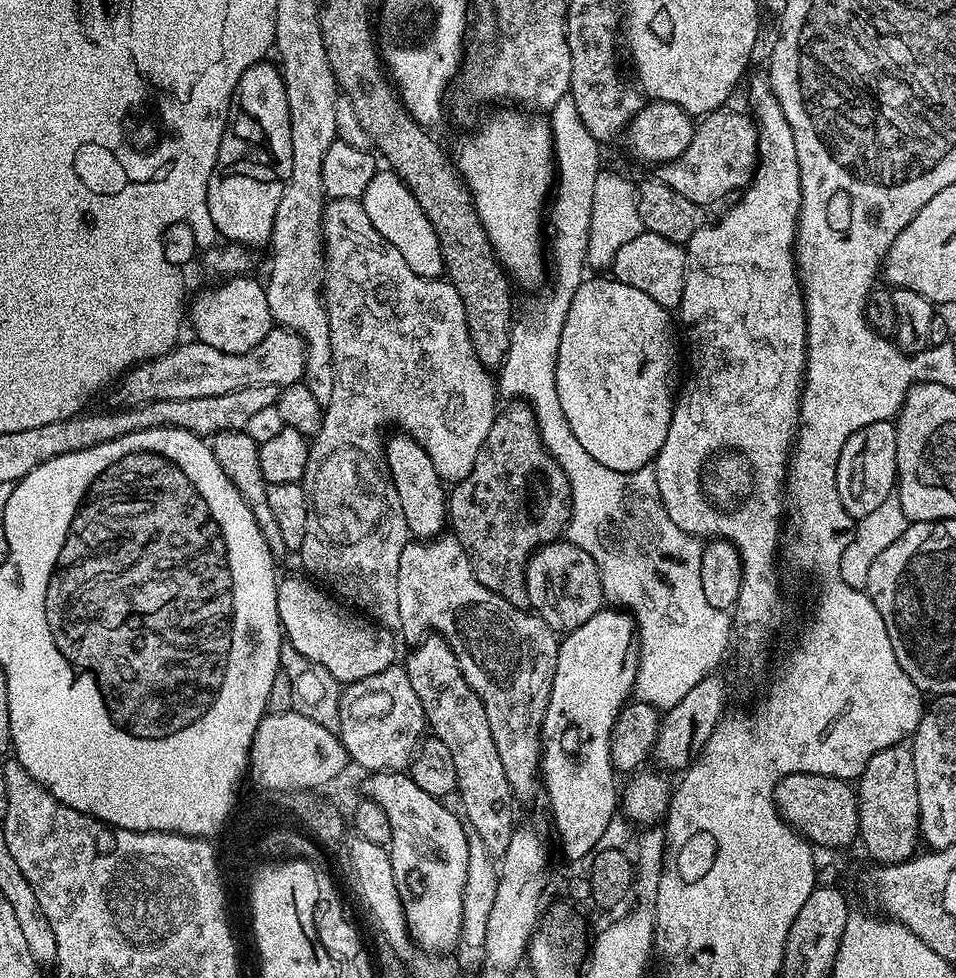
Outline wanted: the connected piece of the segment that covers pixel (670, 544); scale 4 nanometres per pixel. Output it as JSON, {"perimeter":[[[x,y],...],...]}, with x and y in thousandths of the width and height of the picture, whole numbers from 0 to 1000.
{"perimeter":[[[597,97],[588,99],[587,102],[575,111],[575,126],[577,128],[577,152],[582,154],[582,179],[579,184],[579,199],[575,204],[575,216],[571,221],[571,229],[575,234],[575,266],[577,262],[578,282],[575,282],[575,289],[568,296],[568,298],[570,297],[569,303],[561,303],[558,307],[550,308],[548,316],[546,316],[545,319],[543,316],[543,318],[539,320],[536,328],[536,340],[533,342],[533,358],[529,362],[526,372],[524,372],[521,377],[521,401],[524,406],[531,405],[527,407],[530,407],[532,410],[547,411],[556,415],[556,422],[561,425],[561,435],[565,441],[565,447],[569,453],[569,458],[582,469],[584,476],[588,476],[588,481],[594,487],[594,492],[596,493],[596,501],[598,502],[598,529],[594,532],[592,550],[600,558],[613,562],[613,566],[617,566],[617,571],[621,571],[621,575],[626,579],[628,590],[630,591],[630,603],[632,604],[633,610],[635,610],[641,619],[660,626],[661,633],[665,636],[669,676],[667,677],[667,685],[665,686],[664,715],[676,718],[677,720],[683,720],[687,726],[698,726],[705,723],[709,718],[713,718],[713,714],[718,714],[718,710],[722,710],[722,706],[726,706],[726,701],[730,701],[730,697],[734,697],[736,691],[746,690],[746,688],[752,684],[749,682],[756,677],[757,670],[762,667],[762,657],[767,657],[768,654],[768,634],[762,626],[756,626],[755,624],[749,623],[747,620],[743,620],[738,607],[734,604],[734,566],[736,565],[736,561],[733,553],[729,551],[729,549],[720,546],[718,542],[711,542],[709,538],[702,533],[701,526],[695,520],[695,513],[690,508],[685,482],[683,482],[681,478],[677,478],[668,479],[665,483],[647,483],[646,481],[638,481],[638,476],[630,476],[630,472],[621,472],[621,468],[617,468],[616,462],[607,455],[605,448],[600,448],[600,440],[596,440],[596,431],[592,431],[592,422],[588,419],[588,411],[584,411],[584,395],[582,394],[584,350],[588,346],[588,333],[592,329],[592,321],[596,317],[596,309],[600,309],[600,301],[605,297],[607,289],[613,284],[613,278],[610,278],[610,275],[612,276],[615,269],[614,248],[617,247],[618,215],[621,210],[621,188],[622,183],[626,182],[630,175],[630,169],[628,169],[628,151],[630,151],[630,147],[629,144],[621,141],[621,137],[617,137],[617,133],[613,133],[613,129],[609,125],[609,120],[605,117],[605,108],[600,108]]]}

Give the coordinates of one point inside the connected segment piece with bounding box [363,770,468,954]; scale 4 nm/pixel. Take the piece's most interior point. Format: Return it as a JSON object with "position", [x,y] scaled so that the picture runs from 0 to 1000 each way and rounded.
{"position":[449,867]}

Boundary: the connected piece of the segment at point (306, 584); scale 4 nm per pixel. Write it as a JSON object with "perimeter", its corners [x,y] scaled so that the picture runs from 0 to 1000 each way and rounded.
{"perimeter":[[[313,588],[301,589],[298,593],[296,590],[289,598],[293,641],[308,665],[325,677],[341,682],[360,701],[387,693],[387,689],[400,689],[400,685],[415,678],[411,643],[401,642],[399,638],[373,628],[340,604],[334,596],[327,595],[321,588]]]}

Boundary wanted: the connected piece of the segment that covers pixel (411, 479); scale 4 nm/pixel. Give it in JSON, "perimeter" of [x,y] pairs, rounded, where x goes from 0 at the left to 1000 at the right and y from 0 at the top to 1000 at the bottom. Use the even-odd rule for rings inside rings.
{"perimeter":[[[415,441],[413,445],[405,447],[402,463],[406,468],[406,479],[410,482],[410,492],[416,501],[416,509],[421,513],[421,526],[425,526],[425,538],[428,545],[435,552],[451,552],[461,547],[470,535],[469,503],[467,502],[465,492],[460,490],[460,486],[450,468],[450,464],[446,464],[446,460],[433,447],[428,446],[426,442],[419,441]]]}

